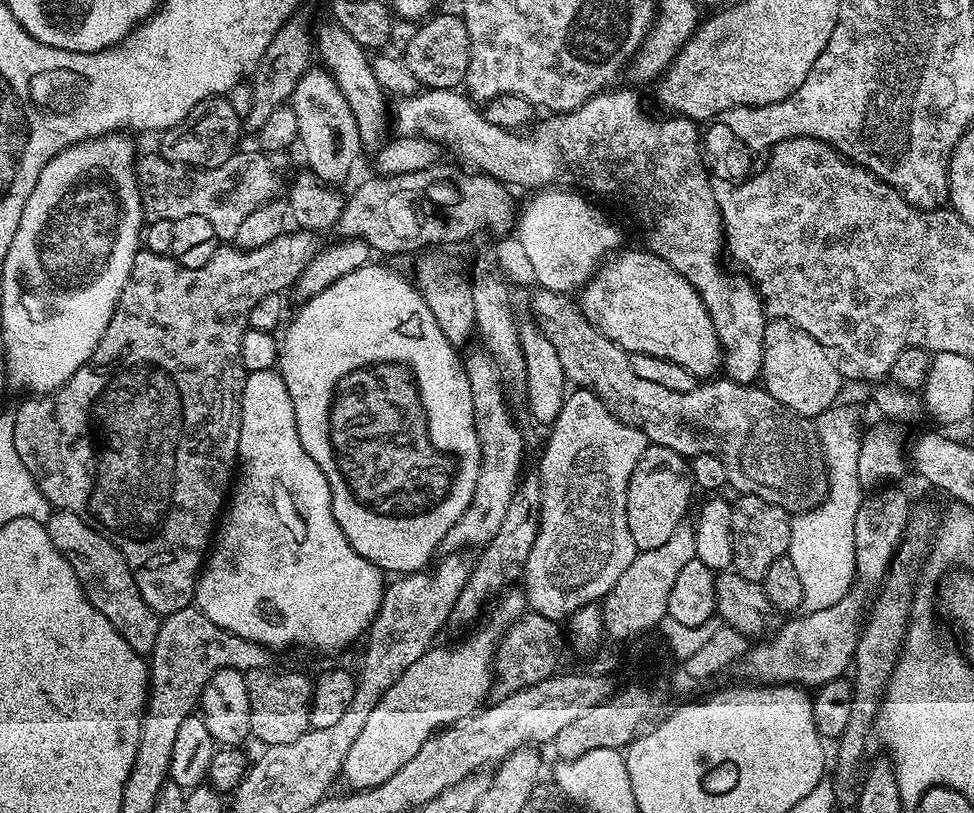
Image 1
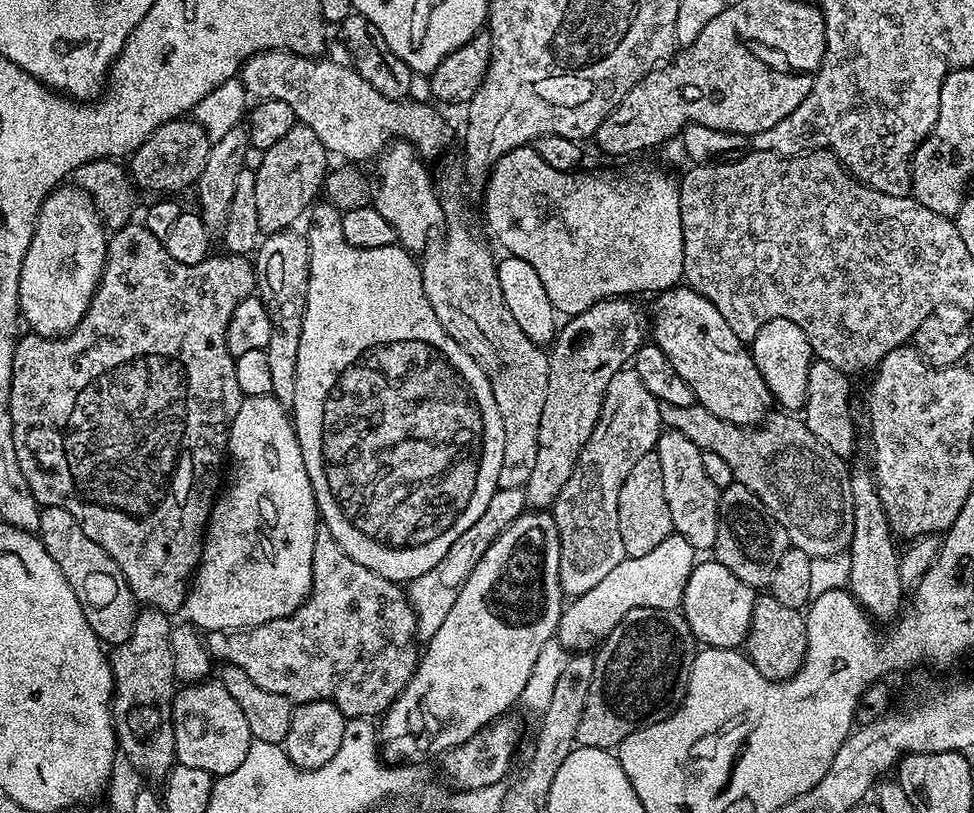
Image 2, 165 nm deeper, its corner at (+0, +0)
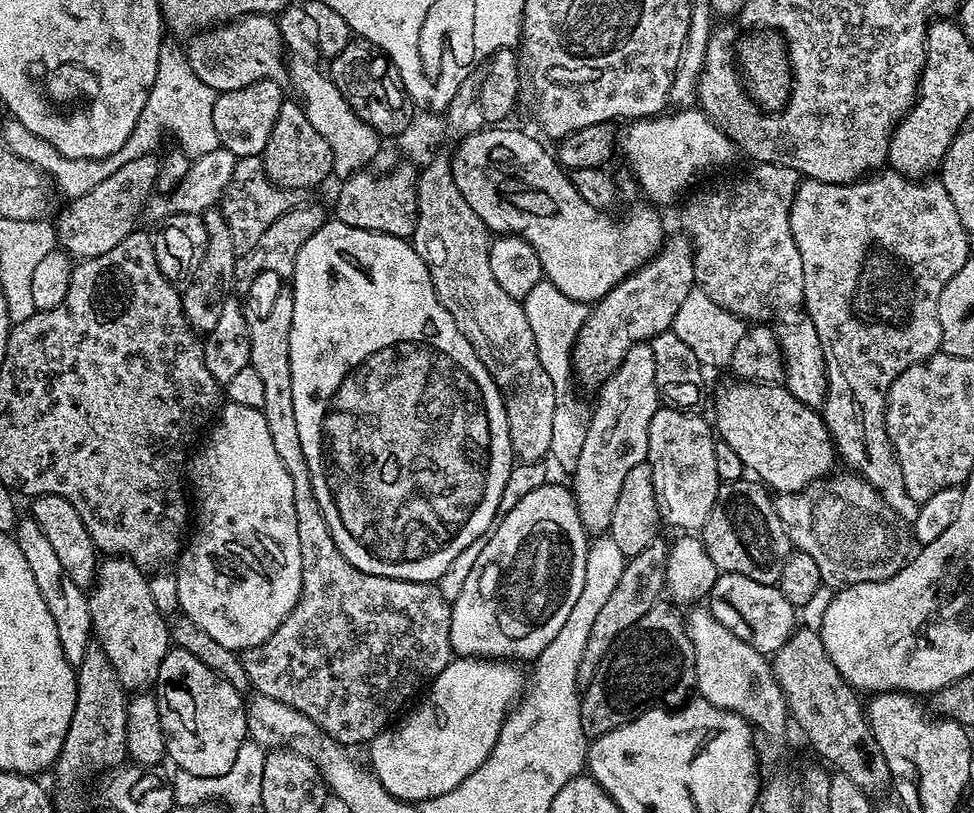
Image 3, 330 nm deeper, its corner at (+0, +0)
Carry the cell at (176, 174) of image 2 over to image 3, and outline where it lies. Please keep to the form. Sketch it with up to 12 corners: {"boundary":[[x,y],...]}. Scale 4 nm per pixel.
{"boundary":[[134,158],[71,197],[54,224],[77,261],[137,231],[160,160]]}

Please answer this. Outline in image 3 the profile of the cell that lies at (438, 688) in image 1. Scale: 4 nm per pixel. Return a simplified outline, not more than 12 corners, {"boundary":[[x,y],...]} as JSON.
{"boundary":[[526,494],[451,601],[457,657],[535,661],[590,543],[576,497]]}

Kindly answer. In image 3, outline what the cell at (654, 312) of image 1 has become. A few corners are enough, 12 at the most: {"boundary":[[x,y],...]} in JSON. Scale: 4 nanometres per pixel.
{"boundary":[[780,384],[716,396],[714,432],[776,494],[838,460],[823,415]]}

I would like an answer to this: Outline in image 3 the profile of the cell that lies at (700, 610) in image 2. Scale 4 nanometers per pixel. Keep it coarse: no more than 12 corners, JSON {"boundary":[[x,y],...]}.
{"boundary":[[720,572],[706,607],[730,634],[775,654],[798,627],[776,584]]}

